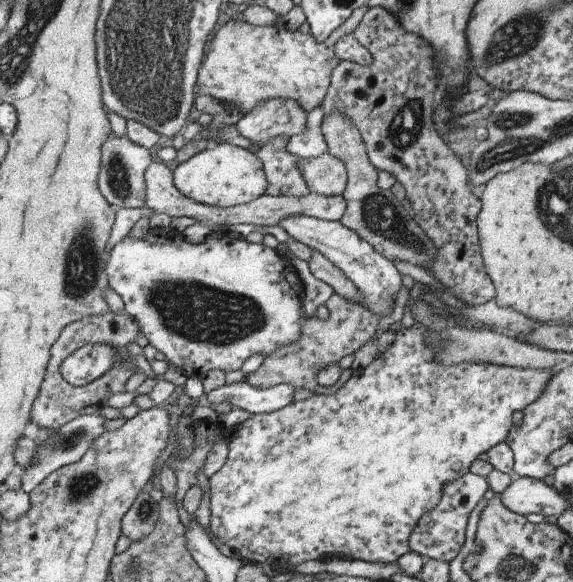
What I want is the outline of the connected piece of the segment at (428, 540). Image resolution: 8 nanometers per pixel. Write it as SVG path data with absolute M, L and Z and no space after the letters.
M471 472L456 481L450 481L448 485L444 485L444 495L442 495L440 503L432 511L424 513L412 531L410 550L422 555L424 559L429 558L451 563L466 541L466 527L470 514L484 499L484 494L488 489L490 487L486 478Z

